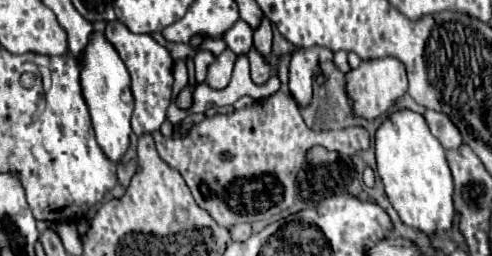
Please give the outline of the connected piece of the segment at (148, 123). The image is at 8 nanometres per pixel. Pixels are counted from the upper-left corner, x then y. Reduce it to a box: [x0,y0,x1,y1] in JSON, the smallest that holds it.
[106,21,174,137]

